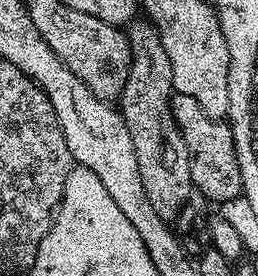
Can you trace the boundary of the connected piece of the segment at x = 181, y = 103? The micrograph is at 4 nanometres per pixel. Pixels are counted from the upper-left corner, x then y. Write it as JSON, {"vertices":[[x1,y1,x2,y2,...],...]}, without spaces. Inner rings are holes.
{"vertices":[[175,94,172,99,174,120,184,137,184,145,188,145,188,157,192,169,192,181,197,194,211,199,215,205,227,203,229,199,237,199,242,195,242,177,240,161,236,157,234,134,223,120,208,117,200,105,196,105,193,97]]}

